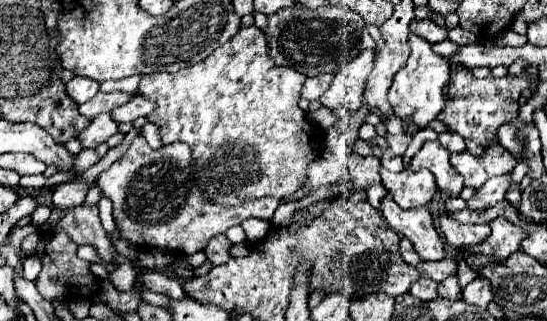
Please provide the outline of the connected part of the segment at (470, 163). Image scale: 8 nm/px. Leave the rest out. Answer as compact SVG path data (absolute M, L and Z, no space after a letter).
M492 144L482 156L472 156L470 152L452 154L450 164L464 178L464 186L478 190L488 178L512 172L516 158L500 144Z

